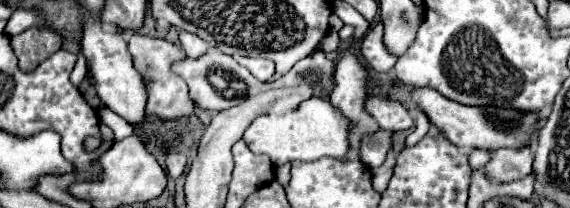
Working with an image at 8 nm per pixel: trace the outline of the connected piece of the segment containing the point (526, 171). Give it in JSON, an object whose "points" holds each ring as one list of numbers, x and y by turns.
{"points":[[498,149,490,161,484,165,484,173,492,183,518,181,530,175,532,171,532,149]]}

